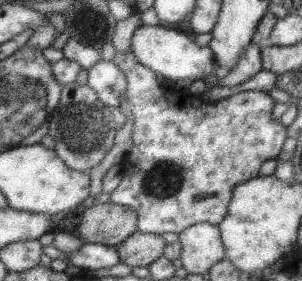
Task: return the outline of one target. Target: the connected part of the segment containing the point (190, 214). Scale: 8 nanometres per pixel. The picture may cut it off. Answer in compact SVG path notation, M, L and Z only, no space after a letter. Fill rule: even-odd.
M129 48L127 53L116 52L112 59L113 64L118 66L118 69L124 74L127 80L127 87L125 90L125 97L122 104L118 108L123 114L133 118L133 131L131 134L132 148L127 152L125 158L122 160L123 171L120 182L116 188L109 194L109 201L112 204L119 204L123 207L131 208L136 213L137 230L143 233L152 233L155 235L162 235L165 232L174 232L178 234L185 228L192 226L194 223L210 223L218 224L226 214L227 206L232 196L232 189L245 180L254 178L259 175L260 165L268 159L277 159L277 156L282 148L282 143L286 138L286 126L280 124L271 117L271 110L273 107L273 100L264 91L257 89L237 92L234 95L226 98L209 100L205 97L197 97L195 95L187 94L178 100L178 92L166 90L166 88L156 81L156 74L146 69L142 64L134 58Z

